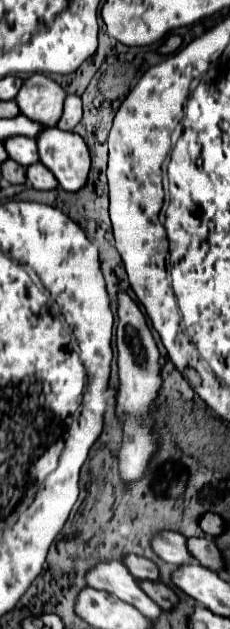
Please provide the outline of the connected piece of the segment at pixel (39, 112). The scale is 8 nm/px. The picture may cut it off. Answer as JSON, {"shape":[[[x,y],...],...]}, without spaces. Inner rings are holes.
{"shape":[[[32,75],[24,81],[16,103],[20,113],[32,121],[44,123],[46,127],[56,127],[62,117],[62,105],[66,91],[46,75]]]}

